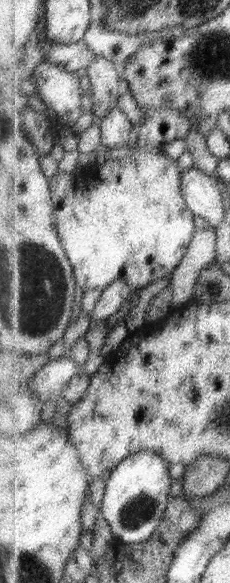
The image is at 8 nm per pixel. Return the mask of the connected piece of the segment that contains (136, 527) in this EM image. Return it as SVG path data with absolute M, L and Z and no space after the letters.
M141 451L128 456L115 470L110 472L106 480L106 492L100 510L111 528L113 539L127 544L145 544L155 534L162 523L167 504L170 503L173 478L169 474L169 463L153 451Z

